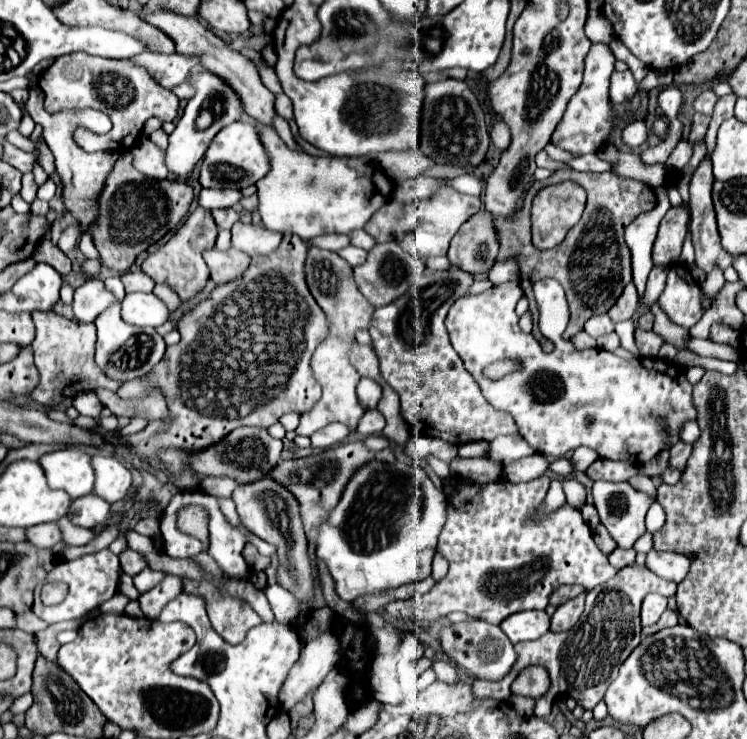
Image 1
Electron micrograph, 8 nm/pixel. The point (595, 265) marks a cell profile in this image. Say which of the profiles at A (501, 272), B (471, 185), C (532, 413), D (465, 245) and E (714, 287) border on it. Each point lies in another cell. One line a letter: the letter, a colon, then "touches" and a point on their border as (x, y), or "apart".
A: touches (514, 264)
B: apart
C: touches (520, 288)
D: touches (496, 238)
E: apart

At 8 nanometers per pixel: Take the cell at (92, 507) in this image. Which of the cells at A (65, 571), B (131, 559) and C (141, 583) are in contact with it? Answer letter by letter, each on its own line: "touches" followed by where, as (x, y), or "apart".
A: apart
B: apart
C: apart

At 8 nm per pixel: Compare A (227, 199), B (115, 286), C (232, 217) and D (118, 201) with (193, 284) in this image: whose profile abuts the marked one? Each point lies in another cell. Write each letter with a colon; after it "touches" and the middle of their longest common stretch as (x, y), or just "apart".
A: touches (204, 207)
B: apart
C: touches (214, 220)
D: touches (179, 225)

